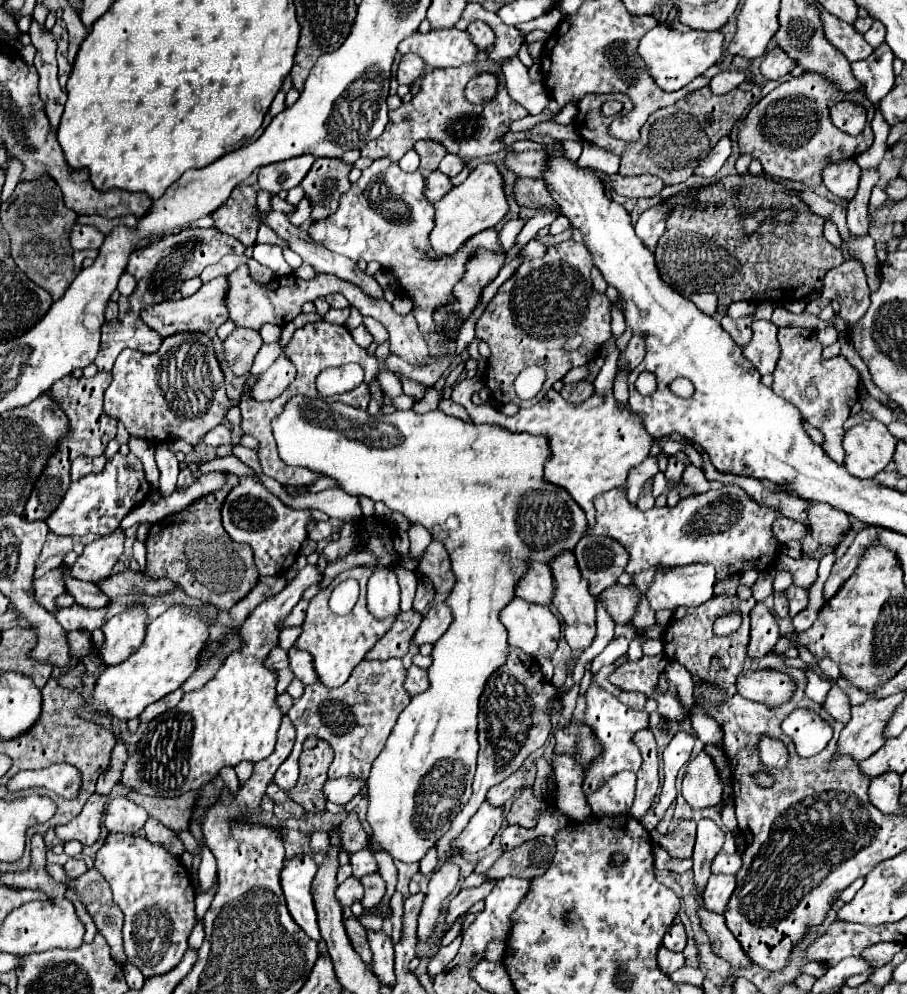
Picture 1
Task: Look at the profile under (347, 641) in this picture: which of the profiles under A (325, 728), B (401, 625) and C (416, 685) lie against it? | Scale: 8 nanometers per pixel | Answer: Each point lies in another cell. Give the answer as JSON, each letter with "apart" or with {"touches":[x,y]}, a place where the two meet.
{"A":{"touches":[343,683]},"B":{"touches":[381,637]},"C":"apart"}

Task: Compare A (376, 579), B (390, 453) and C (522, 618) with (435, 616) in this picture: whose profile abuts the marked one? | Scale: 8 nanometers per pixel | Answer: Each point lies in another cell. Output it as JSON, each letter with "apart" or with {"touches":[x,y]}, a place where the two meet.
{"A":"apart","B":{"touches":[449,625]},"C":"apart"}

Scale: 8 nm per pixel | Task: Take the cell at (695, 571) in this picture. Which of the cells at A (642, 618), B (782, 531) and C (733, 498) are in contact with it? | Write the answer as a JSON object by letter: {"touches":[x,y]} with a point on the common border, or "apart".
{"A":{"touches":[649,603]},"B":"apart","C":{"touches":[700,563]}}

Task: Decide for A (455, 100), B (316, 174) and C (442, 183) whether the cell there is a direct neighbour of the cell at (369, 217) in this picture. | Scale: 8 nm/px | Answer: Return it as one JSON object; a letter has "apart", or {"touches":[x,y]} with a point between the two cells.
{"A":{"touches":[386,157]},"B":{"touches":[336,208]},"C":{"touches":[424,194]}}

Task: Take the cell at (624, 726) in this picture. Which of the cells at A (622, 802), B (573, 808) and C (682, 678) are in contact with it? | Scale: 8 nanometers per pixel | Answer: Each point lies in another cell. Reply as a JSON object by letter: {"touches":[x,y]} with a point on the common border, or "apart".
{"A":{"touches":[610,777]},"B":{"touches":[582,783]},"C":"apart"}

